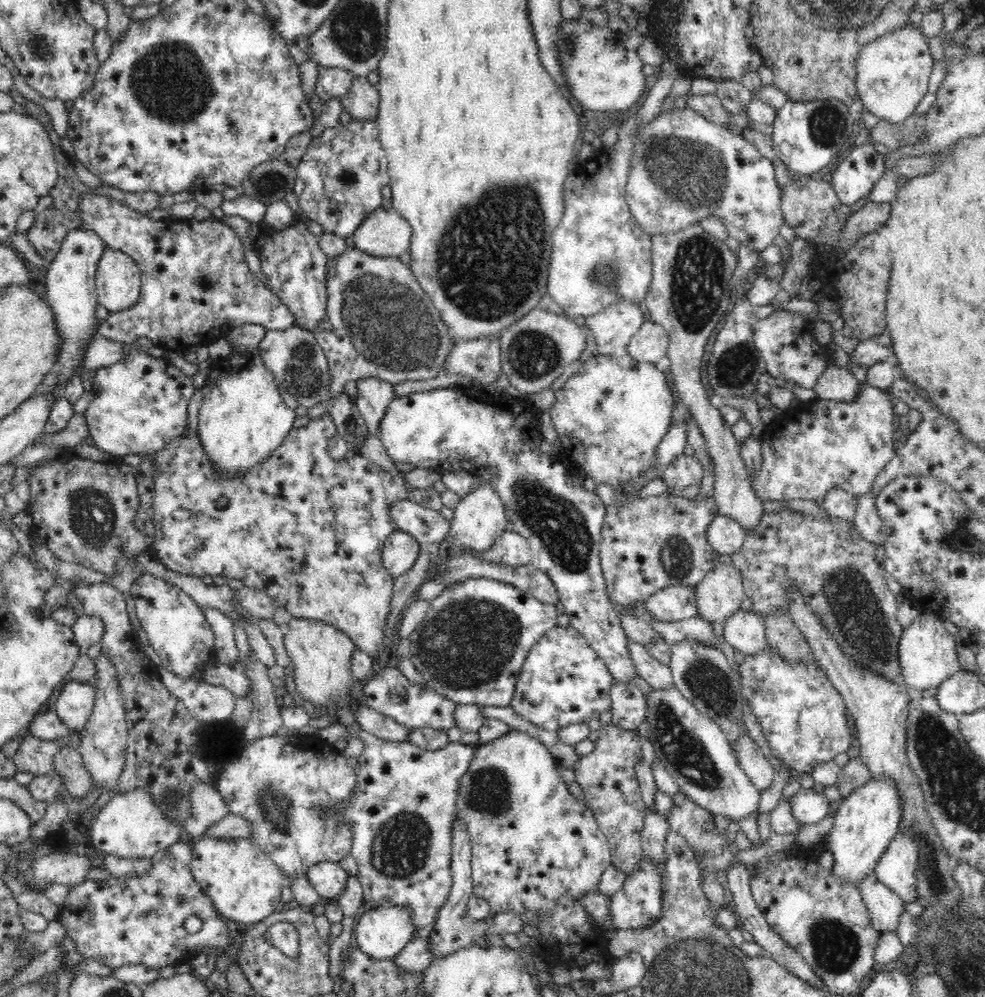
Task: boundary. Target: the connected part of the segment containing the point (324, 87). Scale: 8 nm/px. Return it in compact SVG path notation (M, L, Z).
M322 65L318 67L318 74L315 91L322 103L329 98L338 97L340 99L345 92L348 92L354 77L356 77L347 70Z

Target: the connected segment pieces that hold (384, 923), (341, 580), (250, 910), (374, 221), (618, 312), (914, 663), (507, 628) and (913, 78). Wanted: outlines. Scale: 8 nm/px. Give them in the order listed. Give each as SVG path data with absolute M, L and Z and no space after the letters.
M384 906L365 911L354 924L360 950L376 959L392 959L414 938L411 910L405 906Z
M328 412L324 413L323 416L316 419L310 419L306 426L302 426L300 428L293 428L286 438L284 438L284 442L264 460L264 462L260 462L260 464L256 464L256 466L252 466L250 470L244 470L242 474L221 474L221 472L216 473L215 470L211 467L209 463L208 457L205 455L203 448L201 447L200 437L197 435L197 431L194 430L194 434L182 434L178 436L178 438L172 440L166 448L160 450L160 452L154 453L154 479L155 479L155 491L154 491L154 502L152 502L152 519L154 519L154 542L152 542L152 550L150 551L151 555L156 557L162 564L165 564L170 570L178 571L179 573L184 573L193 577L202 577L204 575L209 574L210 576L226 576L226 578L237 578L242 580L244 587L250 587L256 590L262 590L272 599L274 599L274 603L276 606L283 606L286 610L292 615L292 618L307 618L308 620L319 620L320 622L325 622L326 624L333 624L340 632L347 634L350 637L350 640L354 643L355 648L361 650L368 654L368 656L372 656L373 660L378 660L380 658L380 654L384 651L384 636L386 636L386 622L388 620L388 616L391 611L391 598L393 595L393 579L392 575L384 568L382 559L381 559L381 548L383 547L383 542L388 540L388 536L392 534L392 531L396 530L394 521L391 520L389 515L389 506L394 501L410 499L409 494L412 490L416 490L408 485L408 481L403 476L394 476L390 474L386 469L382 469L376 463L368 460L364 457L355 457L353 460L334 460L328 452L327 444L328 440L332 438L332 436L336 436L337 430L336 425L334 425L334 419L329 415Z
M205 837L192 843L191 873L200 885L202 892L214 903L216 910L224 917L245 925L257 923L279 910L278 904L282 892L285 874L274 864L274 861L248 839L216 839Z
M380 206L370 212L360 227L354 232L355 248L370 256L400 257L402 252L410 252L412 246L412 228L410 224L393 208L389 210Z
M620 300L620 302L608 306L608 308L605 308L602 312L598 312L598 314L589 316L582 322L589 327L589 330L594 337L594 354L613 355L616 348L628 347L632 336L634 336L642 326L642 323L645 320L644 317L644 313L642 313L639 304Z
M932 611L919 613L916 620L903 630L899 640L899 663L901 680L905 680L908 688L926 690L928 688L940 687L944 680L948 680L952 674L962 670L960 668L959 654L956 653L954 637L946 631L942 625L942 619Z
M470 577L451 583L444 593L431 600L424 620L410 636L410 659L428 688L458 705L508 707L514 698L516 681L527 654L545 632L557 625L556 618L555 604L542 602L504 581Z
M906 24L904 28L884 34L860 50L855 81L858 96L867 111L889 123L904 122L916 113L916 108L920 108L921 100L928 92L928 80L935 63L928 43L929 39L920 28Z

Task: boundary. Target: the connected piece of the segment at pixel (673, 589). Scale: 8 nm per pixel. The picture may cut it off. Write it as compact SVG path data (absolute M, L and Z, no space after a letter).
M668 586L656 591L644 602L643 612L658 622L678 622L698 615L694 586Z

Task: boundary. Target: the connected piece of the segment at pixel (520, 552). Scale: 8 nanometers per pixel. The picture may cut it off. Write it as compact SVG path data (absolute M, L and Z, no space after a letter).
M503 531L502 536L486 552L476 553L480 559L506 566L524 566L531 563L528 541L518 532Z

